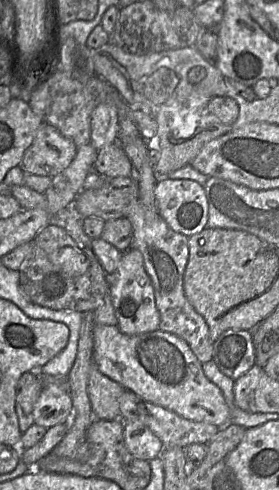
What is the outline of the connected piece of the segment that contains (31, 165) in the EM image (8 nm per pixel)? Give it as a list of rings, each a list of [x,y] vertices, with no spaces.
[[[43,125],[24,152],[19,167],[24,174],[55,177],[65,170],[76,155],[77,147],[56,128]]]

